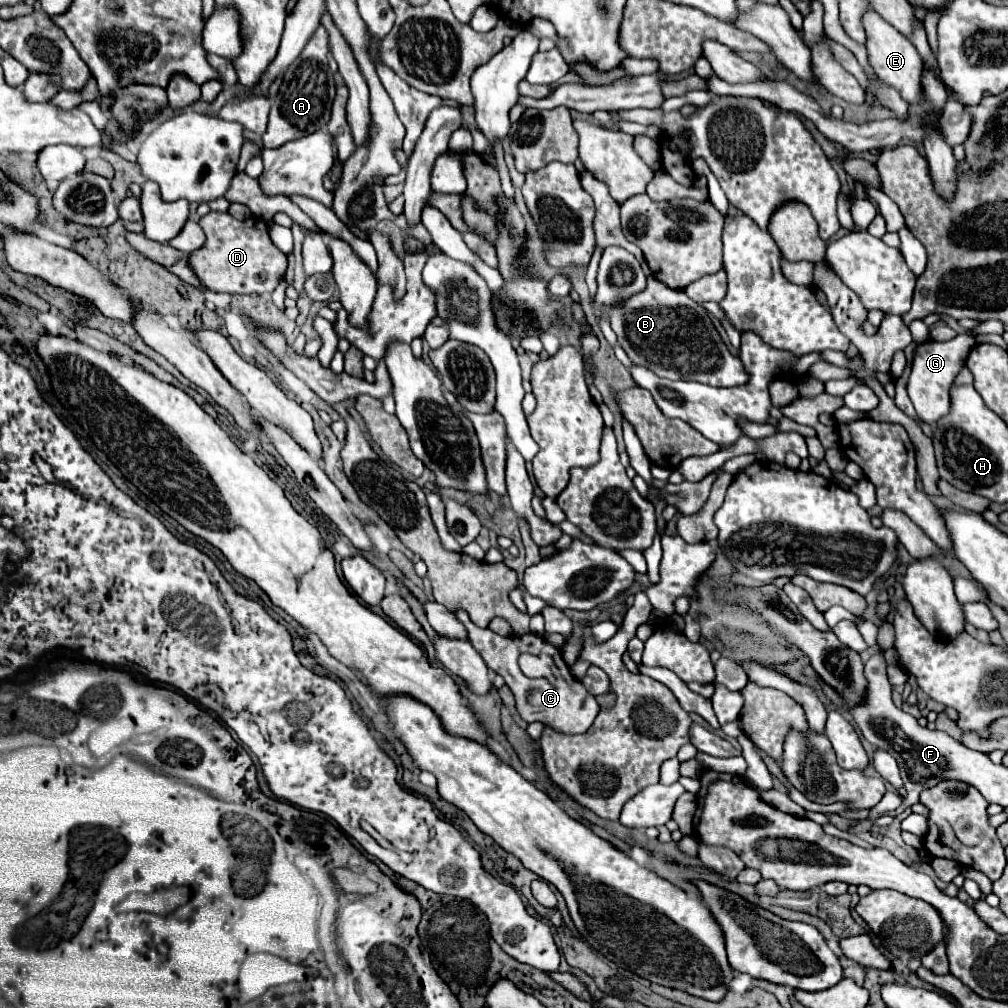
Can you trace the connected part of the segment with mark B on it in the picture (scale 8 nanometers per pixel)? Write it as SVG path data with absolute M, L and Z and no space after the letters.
M648 276L644 292L610 308L610 326L628 358L668 380L694 380L710 386L738 386L748 382L742 362L732 356L708 318L708 312L684 292L672 290Z

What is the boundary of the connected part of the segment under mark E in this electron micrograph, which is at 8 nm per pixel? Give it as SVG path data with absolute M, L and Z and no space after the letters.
M866 10L862 16L862 24L866 30L866 50L868 50L868 64L872 66L872 70L876 72L876 76L880 76L886 84L890 84L892 88L898 88L898 92L910 102L916 104L918 96L922 92L920 80L922 80L922 58L918 56L918 50L914 48L914 44L910 44L910 40L906 36L902 36L898 30L894 30L886 20L882 20L882 16L878 16L878 12L874 10Z

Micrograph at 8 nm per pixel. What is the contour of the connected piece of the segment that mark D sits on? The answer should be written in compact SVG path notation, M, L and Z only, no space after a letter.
M210 212L202 216L200 226L206 232L206 244L198 252L190 254L190 266L194 268L194 272L198 272L198 278L208 290L226 294L270 294L276 288L282 274L286 272L286 256L272 244L268 236L268 224L264 220L260 220L258 216L236 220L228 212Z

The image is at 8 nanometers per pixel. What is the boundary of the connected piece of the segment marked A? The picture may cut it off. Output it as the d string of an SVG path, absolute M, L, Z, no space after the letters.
M320 25L308 40L306 48L300 52L300 56L290 64L290 68L284 74L284 82L278 90L278 96L272 102L268 130L262 136L264 148L280 148L290 140L308 136L328 124L334 100L334 80L326 56L328 56L326 30Z

